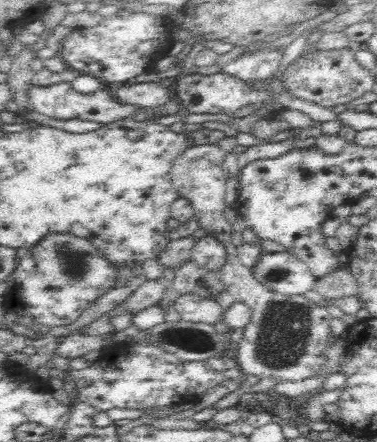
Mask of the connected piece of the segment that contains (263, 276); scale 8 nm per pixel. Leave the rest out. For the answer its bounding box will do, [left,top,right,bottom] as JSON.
[252,252,318,296]

